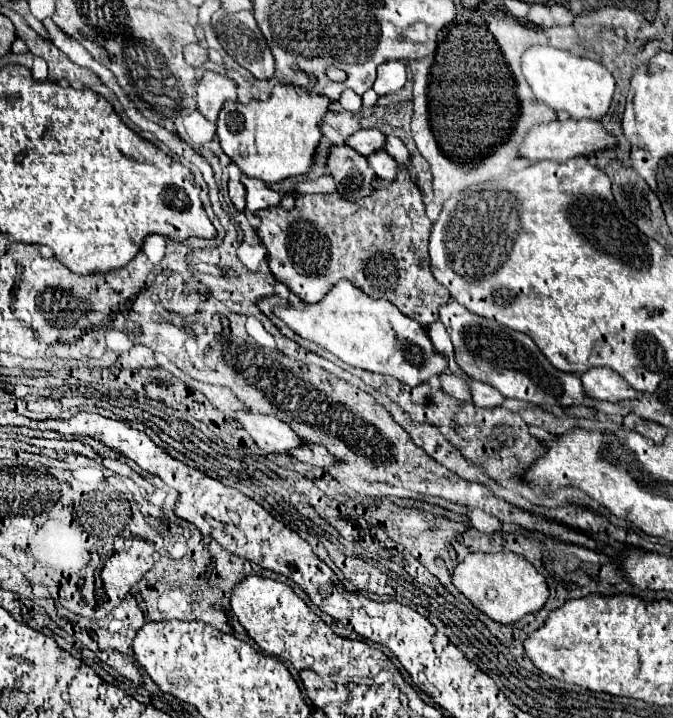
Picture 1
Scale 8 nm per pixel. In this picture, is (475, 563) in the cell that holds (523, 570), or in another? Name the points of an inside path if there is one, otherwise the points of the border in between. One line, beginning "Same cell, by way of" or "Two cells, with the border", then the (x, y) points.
Same cell, by way of (500, 572)

